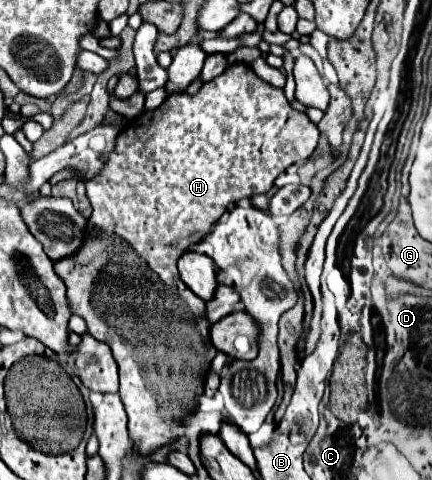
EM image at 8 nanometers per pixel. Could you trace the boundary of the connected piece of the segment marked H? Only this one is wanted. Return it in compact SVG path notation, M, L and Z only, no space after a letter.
M236 62L230 64L226 68L226 72L222 72L220 76L216 76L210 82L204 82L202 88L196 94L186 94L186 92L176 92L170 94L156 110L144 110L138 118L130 120L124 130L120 132L114 150L108 154L108 160L104 162L100 174L96 174L92 180L86 180L86 194L90 204L94 206L92 218L88 220L88 228L98 228L98 236L90 236L84 240L84 244L78 248L76 254L60 258L54 262L54 270L60 276L60 280L66 284L66 298L70 308L74 310L76 316L84 318L88 332L96 338L102 340L110 346L114 360L118 364L120 370L120 398L122 404L126 408L128 414L128 432L132 442L138 446L138 450L142 454L150 454L154 452L158 446L172 442L174 438L178 438L178 434L170 432L170 426L176 422L180 424L180 420L190 414L190 410L196 406L196 396L202 394L202 386L204 386L204 376L210 368L210 360L216 354L216 348L210 342L210 322L204 316L204 300L196 298L190 288L186 288L186 284L180 280L178 272L176 272L176 260L182 256L182 252L190 250L192 244L196 244L198 240L202 240L212 224L228 210L228 206L232 202L238 202L242 198L250 198L252 194L264 194L274 186L274 180L280 172L284 172L290 164L302 162L306 160L316 144L318 144L318 126L304 114L298 112L290 106L290 102L284 96L282 88L274 88L272 84L264 82L248 64Z

